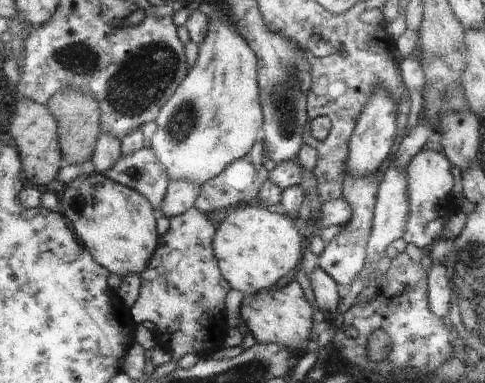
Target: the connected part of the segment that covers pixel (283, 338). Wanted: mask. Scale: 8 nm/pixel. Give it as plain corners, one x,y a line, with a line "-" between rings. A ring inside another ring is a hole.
292,281
284,287
263,290
253,296
252,300
243,301
241,318
259,343
276,343
299,353
309,349
315,318
307,294
299,282

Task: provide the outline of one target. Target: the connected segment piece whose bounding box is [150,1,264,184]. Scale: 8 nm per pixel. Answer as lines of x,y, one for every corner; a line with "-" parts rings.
201,2
199,6
195,7
195,10
199,10
208,19
208,34
206,37
206,42
201,44
198,58
193,66
189,70
188,76
183,80
183,83
179,86
177,92
175,92
174,97
170,99
164,106
163,110
160,111
159,117
157,118
156,124
159,126
157,134
150,143
151,149
154,154
158,156
159,161
167,168
170,178
173,179
188,179
191,181
198,181
199,183
207,183
213,178
219,177
233,162
239,161
247,154
251,153
253,146
262,138
261,129
264,124
264,113
261,105
261,92
258,84
258,57
256,53
251,49
251,46
247,43
247,40
239,34
237,28
225,22
225,10
219,12
211,8
211,2

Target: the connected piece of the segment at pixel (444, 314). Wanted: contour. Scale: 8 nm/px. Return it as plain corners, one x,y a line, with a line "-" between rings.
440,263
431,264
428,273
427,286
430,306
439,319
450,317
453,306
452,284
447,277
446,266

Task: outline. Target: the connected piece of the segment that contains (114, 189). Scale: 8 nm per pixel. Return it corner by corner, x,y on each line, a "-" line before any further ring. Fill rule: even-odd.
92,173
71,182
63,194
61,211
77,238
94,256
98,264
121,278
140,275
149,266
159,249
161,236
154,207
137,190
114,182
105,175

